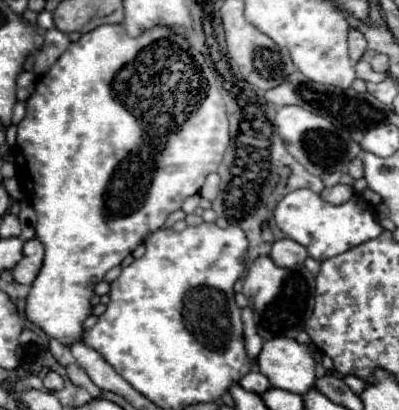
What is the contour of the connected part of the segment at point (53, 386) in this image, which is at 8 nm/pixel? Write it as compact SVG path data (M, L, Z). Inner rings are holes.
M48 372L46 376L44 376L44 386L50 390L50 392L58 392L58 390L62 390L64 388L64 378L58 374L58 372Z

